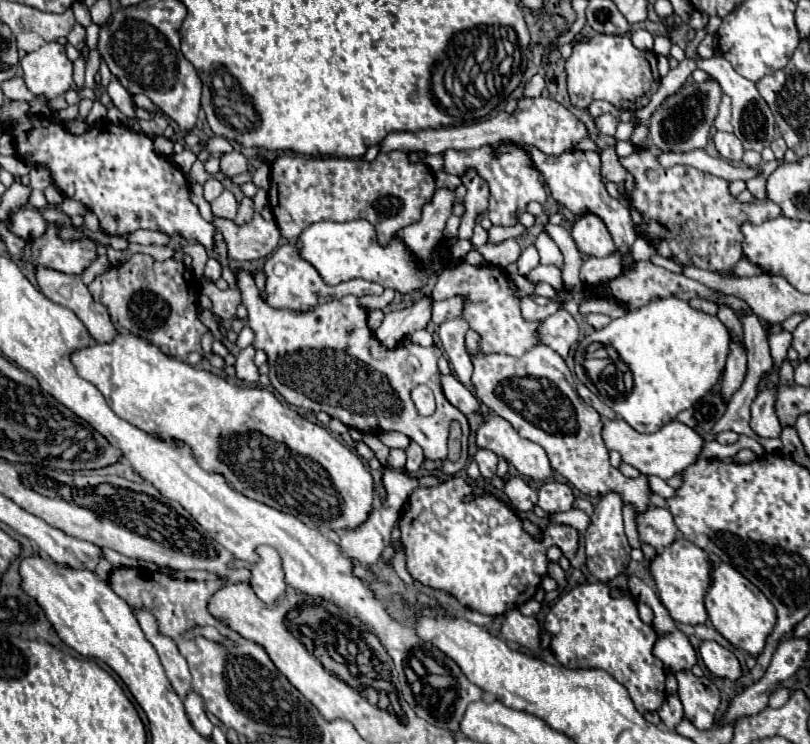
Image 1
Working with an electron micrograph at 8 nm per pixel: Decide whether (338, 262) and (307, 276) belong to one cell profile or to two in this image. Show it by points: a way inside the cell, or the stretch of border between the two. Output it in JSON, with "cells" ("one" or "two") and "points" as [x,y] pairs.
{"cells":"two","points":[[297,243],[301,256],[314,265],[318,273],[320,273],[320,277],[328,285],[336,286],[357,278],[365,279],[372,283]]}

